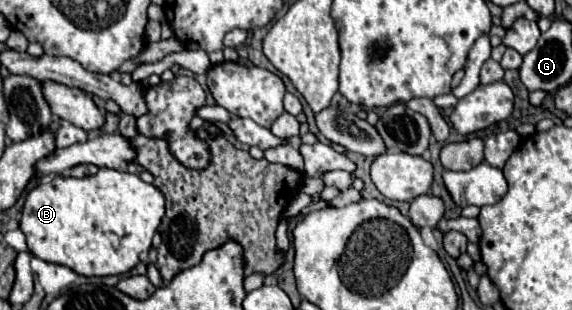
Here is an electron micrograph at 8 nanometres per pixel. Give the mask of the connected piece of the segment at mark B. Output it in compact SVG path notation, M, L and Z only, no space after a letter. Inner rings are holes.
M101 168L95 176L73 178L73 176L55 176L51 182L37 184L25 200L21 210L19 228L27 238L27 248L35 258L45 262L55 262L71 268L81 276L115 276L131 272L139 256L149 252L151 238L165 214L165 198L153 186L143 182L137 174L119 172Z

